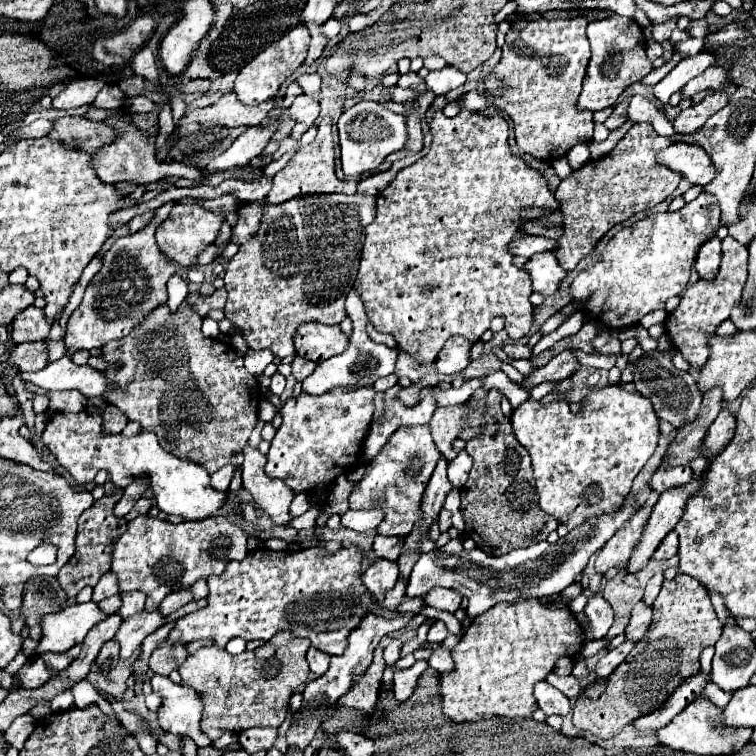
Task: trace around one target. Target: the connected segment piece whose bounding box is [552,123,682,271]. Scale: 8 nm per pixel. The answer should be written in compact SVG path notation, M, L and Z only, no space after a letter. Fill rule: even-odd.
M636 123L630 127L626 137L610 151L606 157L588 161L570 177L562 179L556 189L558 211L562 213L562 235L556 239L558 247L552 251L562 265L562 269L572 271L582 257L586 257L598 239L616 223L626 221L628 217L646 211L648 207L658 205L662 199L670 197L678 187L678 173L658 167L656 153L668 147L670 141L658 135L652 125Z

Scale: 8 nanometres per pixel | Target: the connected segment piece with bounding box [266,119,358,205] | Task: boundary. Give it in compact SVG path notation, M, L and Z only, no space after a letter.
M324 119L320 125L318 125L318 135L316 139L302 147L294 159L274 175L272 179L272 189L266 197L266 203L284 203L292 197L298 197L298 195L304 195L304 193L346 193L346 195L354 195L358 191L358 183L356 181L340 181L334 173L334 141L332 141L332 121L330 119Z

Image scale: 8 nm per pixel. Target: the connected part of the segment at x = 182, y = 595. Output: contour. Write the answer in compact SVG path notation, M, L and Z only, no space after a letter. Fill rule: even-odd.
M184 589L184 591L178 591L178 593L170 593L162 603L160 603L160 613L164 617L170 617L174 611L178 611L180 607L184 607L186 603L192 601L192 593L190 589Z

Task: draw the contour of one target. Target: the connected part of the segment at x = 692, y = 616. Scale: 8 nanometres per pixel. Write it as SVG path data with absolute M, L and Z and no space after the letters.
M676 575L664 581L654 605L654 627L634 645L628 657L604 681L604 693L598 699L580 695L572 707L572 721L578 729L596 737L610 739L634 719L656 711L676 691L676 687L700 671L700 651L714 645L722 633L722 623L710 603L710 595L694 577Z

